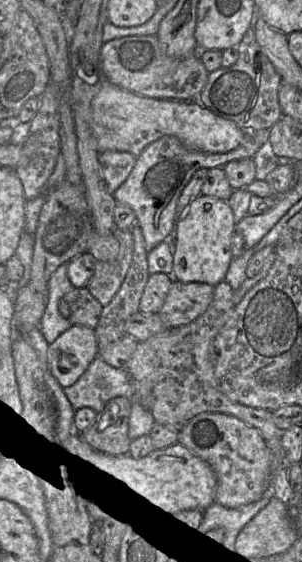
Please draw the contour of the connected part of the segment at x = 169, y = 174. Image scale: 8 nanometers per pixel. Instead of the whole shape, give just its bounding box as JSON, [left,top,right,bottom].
[112,130,269,252]

